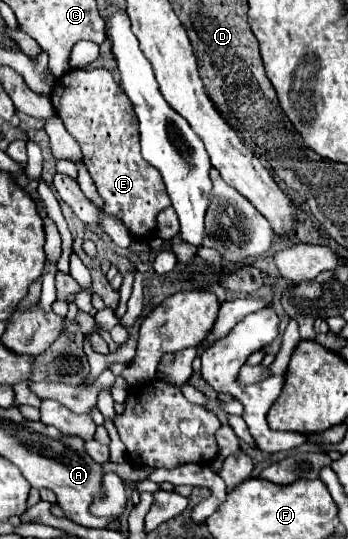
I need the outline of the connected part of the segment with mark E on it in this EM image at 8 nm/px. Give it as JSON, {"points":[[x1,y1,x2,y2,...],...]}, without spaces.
{"points":[[105,68,69,70,55,82,51,102,81,148,83,162,103,198,103,212,121,220,133,238,151,240,157,230,157,214,171,206,171,200,159,170,141,158,139,122,123,88]]}

